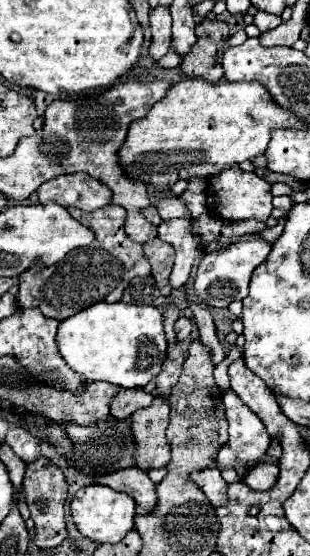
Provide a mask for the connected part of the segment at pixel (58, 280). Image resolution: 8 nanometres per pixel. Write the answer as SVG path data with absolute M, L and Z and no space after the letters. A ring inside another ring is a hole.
M107 204L91 214L81 212L79 208L69 208L69 214L83 222L87 228L93 230L95 240L87 248L71 250L65 260L59 260L53 266L45 266L39 272L39 278L27 276L21 280L21 288L17 294L17 302L21 308L39 308L45 316L55 320L65 320L77 314L81 308L87 308L93 302L111 300L119 302L127 284L137 276L151 276L151 264L145 258L143 246L133 242L125 234L125 208L117 204Z

